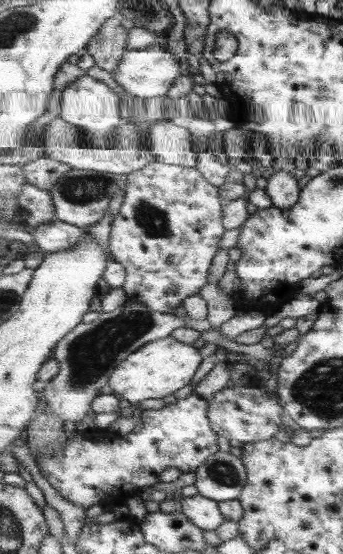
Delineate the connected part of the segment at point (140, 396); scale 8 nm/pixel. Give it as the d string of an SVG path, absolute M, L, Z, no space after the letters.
M171 336L146 343L129 354L112 371L108 385L113 393L121 395L131 405L139 404L145 399L165 399L167 395L177 393L181 387L192 381L201 362L205 361L197 349L192 344L181 343Z

